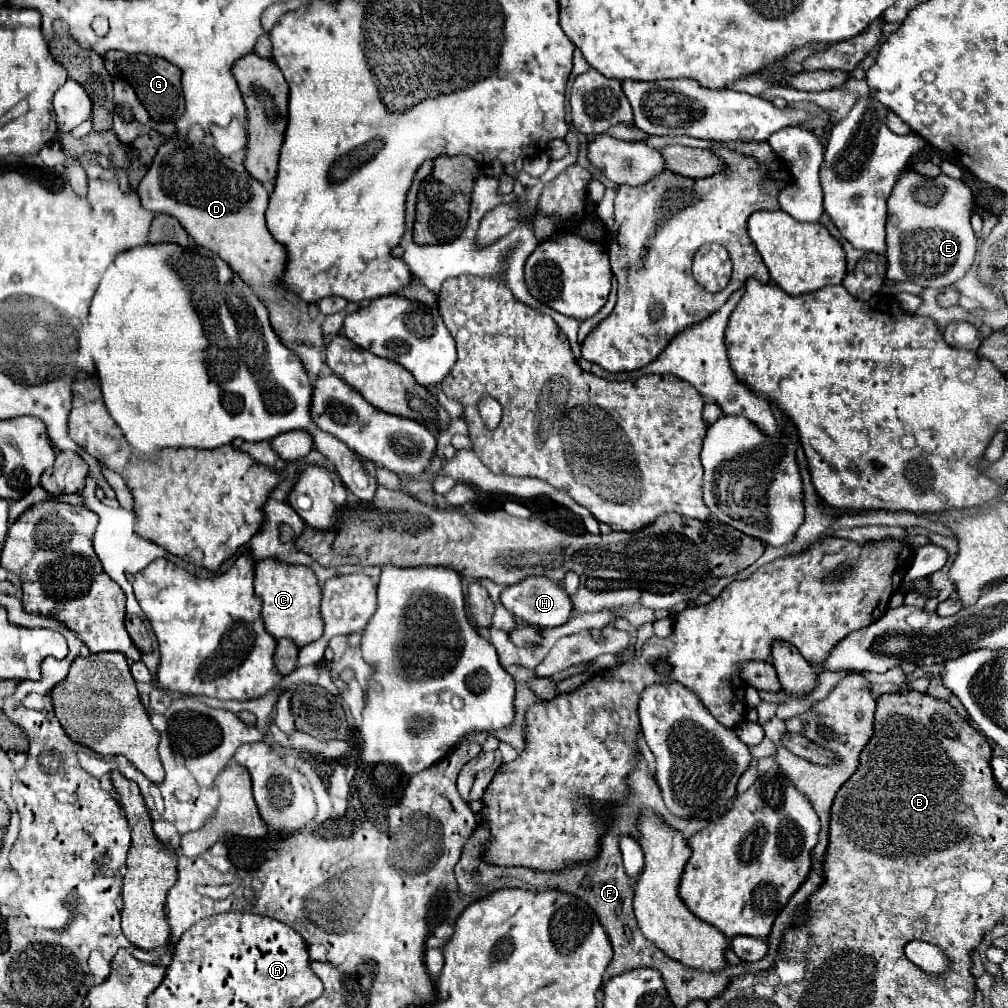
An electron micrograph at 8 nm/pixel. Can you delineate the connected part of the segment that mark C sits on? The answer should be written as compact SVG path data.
M278 560L256 562L256 594L262 600L262 620L266 630L276 638L290 638L296 646L306 646L322 636L320 618L320 586L310 568L296 564L280 564Z

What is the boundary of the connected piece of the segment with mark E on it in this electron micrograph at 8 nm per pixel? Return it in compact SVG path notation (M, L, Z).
M914 170L900 172L896 188L888 198L888 222L886 222L886 260L888 260L888 280L908 280L922 288L944 288L960 280L972 266L976 254L976 234L970 226L970 216L974 208L972 190L962 182L940 174L936 178L926 178Z

